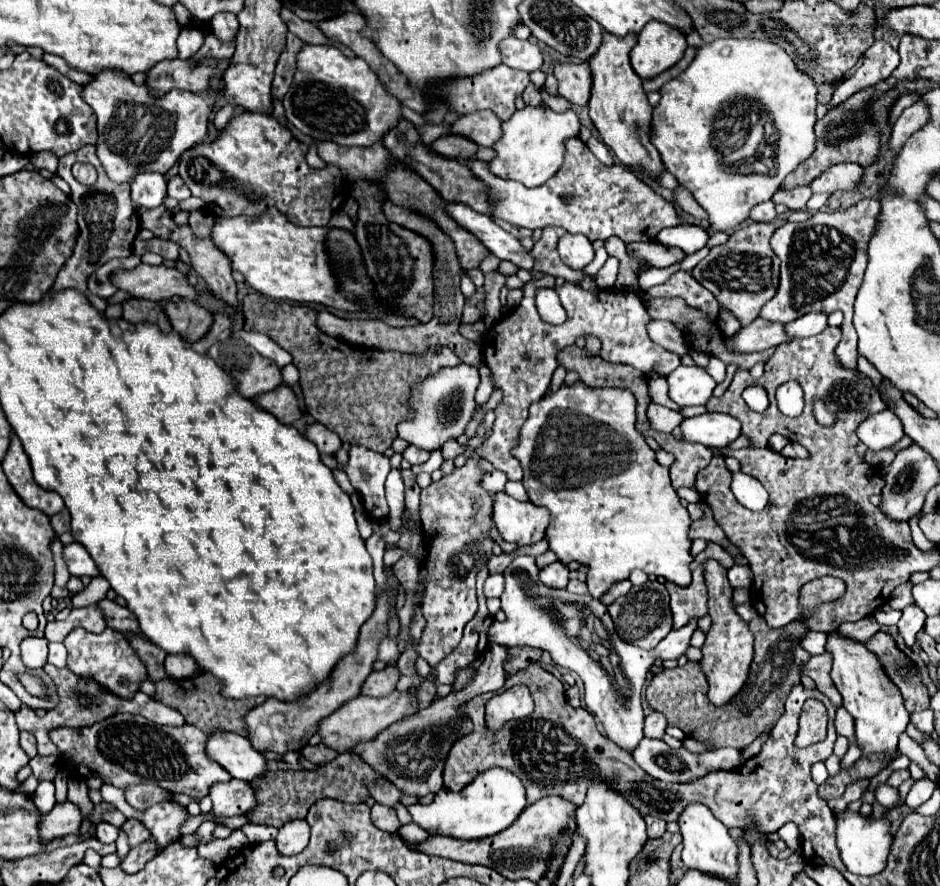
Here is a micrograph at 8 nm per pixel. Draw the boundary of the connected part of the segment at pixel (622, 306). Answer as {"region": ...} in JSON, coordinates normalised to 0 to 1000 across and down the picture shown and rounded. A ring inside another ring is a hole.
{"region":[[[580,312],[576,316],[563,318],[556,325],[559,334],[556,341],[546,348],[539,357],[535,357],[531,363],[527,363],[516,379],[514,386],[514,402],[516,413],[522,418],[522,431],[524,438],[531,438],[535,442],[535,451],[527,460],[527,479],[524,488],[516,494],[512,503],[505,506],[505,510],[524,524],[527,530],[533,530],[539,535],[541,542],[554,542],[556,530],[552,528],[550,519],[544,515],[544,506],[548,503],[550,488],[554,479],[561,474],[561,463],[567,454],[576,451],[584,438],[586,424],[593,418],[593,400],[601,393],[612,388],[612,381],[631,375],[639,386],[639,402],[654,411],[671,411],[680,420],[688,422],[699,418],[699,422],[710,424],[716,420],[724,406],[720,400],[710,397],[707,393],[699,391],[688,379],[688,350],[684,348],[684,341],[680,332],[676,330],[650,330],[650,327],[637,327],[637,330],[624,330],[616,323],[601,318],[597,323],[590,321],[588,312]],[[573,325],[588,325],[595,332],[597,345],[603,352],[603,361],[595,368],[582,366],[576,361],[571,348],[569,348],[569,332]]]}

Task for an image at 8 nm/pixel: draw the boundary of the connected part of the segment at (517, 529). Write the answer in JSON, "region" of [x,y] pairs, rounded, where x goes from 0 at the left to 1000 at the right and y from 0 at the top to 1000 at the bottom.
{"region":[[[531,555],[527,558],[524,589],[535,603],[535,608],[528,595],[521,598],[520,605],[533,617],[535,624],[541,625],[549,619],[565,616],[580,607],[584,578],[565,567],[550,567],[539,555]]]}

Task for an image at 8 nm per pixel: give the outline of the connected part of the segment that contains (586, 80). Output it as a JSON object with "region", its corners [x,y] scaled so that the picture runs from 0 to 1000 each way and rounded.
{"region":[[[590,72],[590,88],[595,93],[595,106],[607,117],[624,120],[629,108],[629,77],[627,72]]]}

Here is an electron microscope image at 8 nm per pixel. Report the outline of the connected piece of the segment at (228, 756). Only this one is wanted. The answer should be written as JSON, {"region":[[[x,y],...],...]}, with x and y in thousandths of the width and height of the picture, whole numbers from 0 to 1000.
{"region":[[[229,826],[222,831],[220,851],[224,858],[233,860],[248,878],[261,883],[271,883],[284,871],[284,858],[280,851],[273,849],[263,833],[250,831],[246,826]]]}

